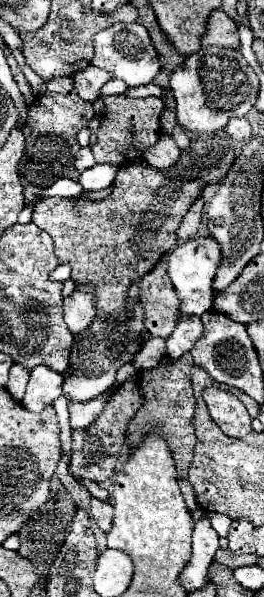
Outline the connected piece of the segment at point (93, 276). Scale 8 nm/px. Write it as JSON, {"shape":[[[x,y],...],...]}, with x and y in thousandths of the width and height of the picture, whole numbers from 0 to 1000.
{"shape":[[[818,221],[788,231],[727,235],[727,251],[689,255],[674,275],[644,281],[644,288],[583,288],[568,278],[492,275],[447,281],[432,315],[394,335],[341,335],[318,328],[295,332],[167,332],[136,342],[121,372],[182,389],[205,402],[212,429],[227,442],[258,442],[273,449],[273,472],[288,479],[348,479],[364,489],[364,526],[417,539],[477,539],[485,536],[485,486],[515,466],[553,462],[636,422],[636,415],[667,412],[667,382],[720,342],[758,328],[780,308],[841,305],[871,288],[871,278],[894,265],[886,245],[856,221]]]}

